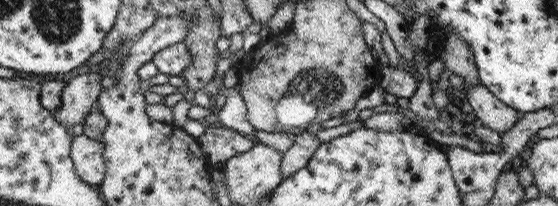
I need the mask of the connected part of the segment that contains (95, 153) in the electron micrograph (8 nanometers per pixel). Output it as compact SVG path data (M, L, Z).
M86 135L73 137L71 159L77 175L92 187L98 186L105 177L102 139L92 140Z

